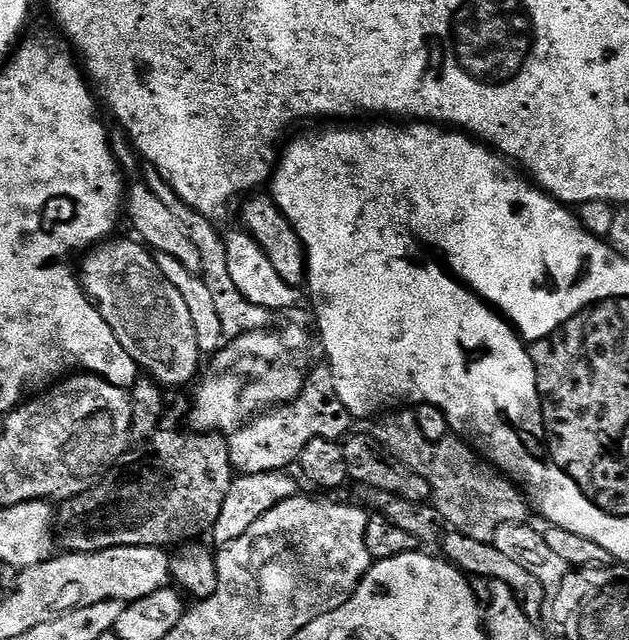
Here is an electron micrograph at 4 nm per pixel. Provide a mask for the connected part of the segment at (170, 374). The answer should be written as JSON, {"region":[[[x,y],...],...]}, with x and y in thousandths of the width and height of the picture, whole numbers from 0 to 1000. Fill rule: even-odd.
{"region":[[[165,373],[132,397],[134,409],[124,414],[124,438],[134,447],[134,456],[153,478],[175,517],[181,517],[181,530],[188,530],[200,555],[213,561],[218,578],[227,580],[256,605],[299,600],[304,603],[320,581],[321,553],[315,542],[315,523],[308,523],[308,503],[302,498],[296,467],[289,467],[283,448],[277,448],[277,442],[270,442],[270,436],[264,436],[264,430],[251,423],[246,400],[221,375],[184,375]]]}

